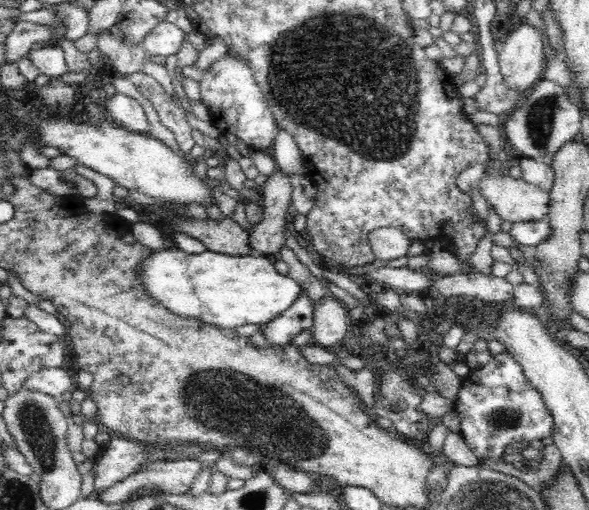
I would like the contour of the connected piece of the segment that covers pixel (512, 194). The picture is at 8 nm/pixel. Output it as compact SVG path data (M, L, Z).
M488 160L486 164L485 172L490 171L490 174L484 175L478 180L478 188L484 199L494 208L502 221L514 224L514 222L536 222L547 219L547 212L550 206L549 192L544 192L541 188L528 184L521 178L514 179L510 175L501 175L499 170L491 168L493 164L492 160Z

